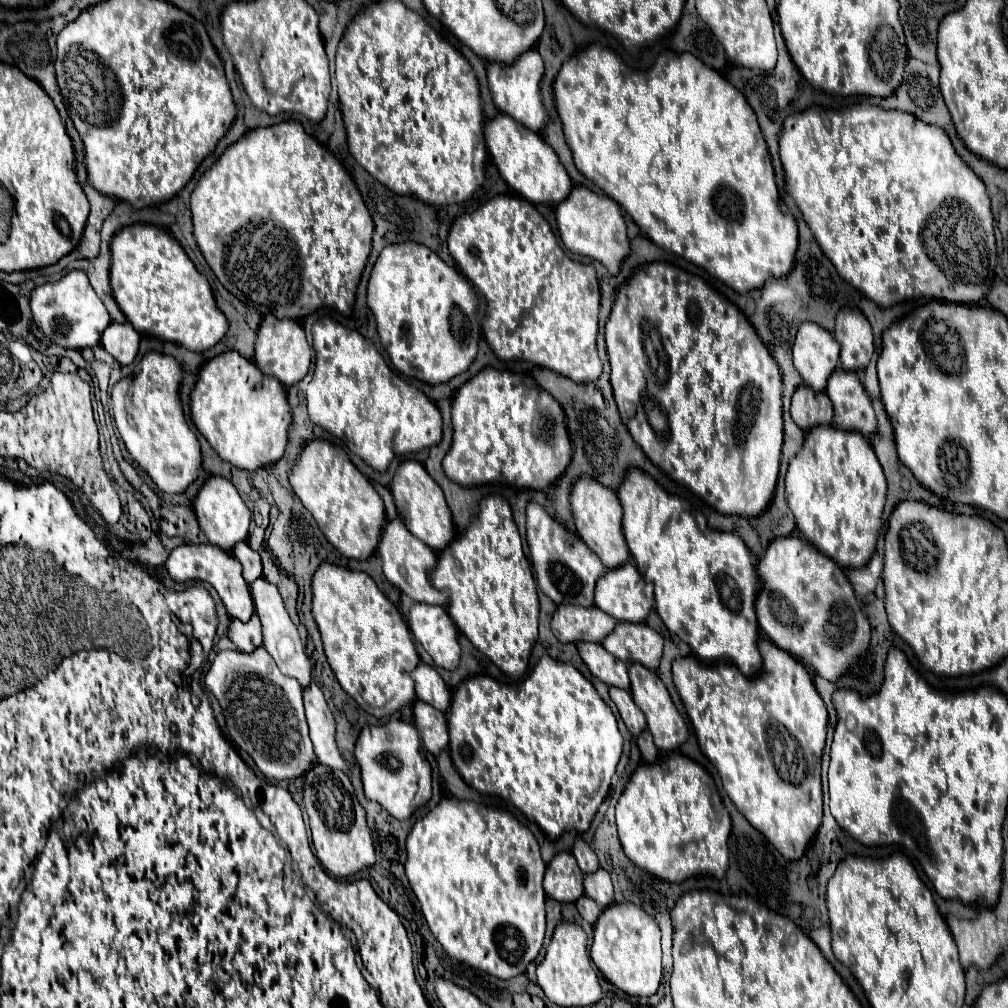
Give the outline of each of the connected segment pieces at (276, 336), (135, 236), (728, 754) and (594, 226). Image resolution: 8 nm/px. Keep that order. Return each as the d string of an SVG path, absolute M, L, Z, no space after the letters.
M265 316L255 342L255 364L267 376L275 376L283 386L297 384L309 370L311 364L311 348L307 344L305 332L297 320L279 320L275 316Z
M153 224L127 226L113 238L111 254L113 296L139 332L175 342L193 352L209 350L225 336L229 324L215 302L209 282L165 228Z
M759 640L759 644L763 652L763 672L755 678L743 676L733 664L703 666L693 656L687 656L673 664L673 680L695 728L699 748L717 768L737 810L785 860L799 860L809 848L823 818L821 756L827 734L827 708L803 664L773 642Z
M575 186L571 194L557 206L557 226L567 250L571 250L573 254L599 260L609 270L611 276L619 274L623 260L631 252L625 220L619 212L617 202L607 196L599 196L589 188Z

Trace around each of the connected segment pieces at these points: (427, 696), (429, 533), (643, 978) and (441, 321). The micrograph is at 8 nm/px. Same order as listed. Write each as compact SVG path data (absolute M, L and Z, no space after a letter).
M419 664L413 670L413 680L415 680L415 692L419 700L425 700L427 704L433 704L433 708L447 712L451 704L451 692L433 666Z
M417 460L401 462L397 472L395 472L393 484L391 484L391 492L393 492L393 498L395 498L397 514L399 514L401 522L409 528L409 532L413 536L417 536L419 540L423 540L431 550L443 552L451 544L451 540L455 538L455 526L453 526L451 510L445 502L443 490L427 474L423 464L419 464Z
M611 904L595 924L591 958L601 974L631 996L653 996L661 982L661 932L655 920L635 904Z
M415 242L385 246L371 272L367 302L375 314L377 330L391 364L405 376L415 376L427 384L441 384L465 372L475 360L481 338L481 326L477 320L477 294L455 268L447 266L427 246Z

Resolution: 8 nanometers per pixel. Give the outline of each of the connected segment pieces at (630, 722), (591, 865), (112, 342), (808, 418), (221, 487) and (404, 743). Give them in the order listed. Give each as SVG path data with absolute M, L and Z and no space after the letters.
M609 688L609 696L611 696L611 700L615 702L615 706L617 706L617 710L619 710L619 716L621 716L621 720L625 722L627 730L629 730L633 736L639 736L639 732L645 730L647 722L645 722L643 712L635 706L631 694L629 694L627 690Z
M581 838L575 840L575 846L573 846L573 856L579 864L579 868L587 874L587 872L595 872L599 868L597 864L597 856L595 852L589 848L589 844L585 844Z
M111 322L103 332L101 344L119 364L131 364L139 350L139 338L139 332L129 322Z
M799 386L791 396L793 422L807 432L817 424L833 422L833 404L825 392L815 392L809 386Z
M211 476L203 488L199 490L197 498L195 498L195 516L197 522L201 526L201 530L205 532L207 540L219 548L223 548L225 552L229 552L233 548L233 544L241 542L247 538L249 532L249 520L251 520L251 512L245 506L245 502L241 500L237 488L221 478L221 476Z
M389 720L383 726L365 726L355 746L355 758L361 766L365 796L379 802L393 818L405 820L431 798L431 766L421 756L421 740L415 726L401 720Z

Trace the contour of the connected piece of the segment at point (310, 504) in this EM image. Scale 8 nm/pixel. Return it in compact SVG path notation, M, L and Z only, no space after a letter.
M327 440L307 444L289 474L293 492L313 514L325 538L347 558L367 560L377 552L385 524L385 506L373 484L351 464L347 454Z

